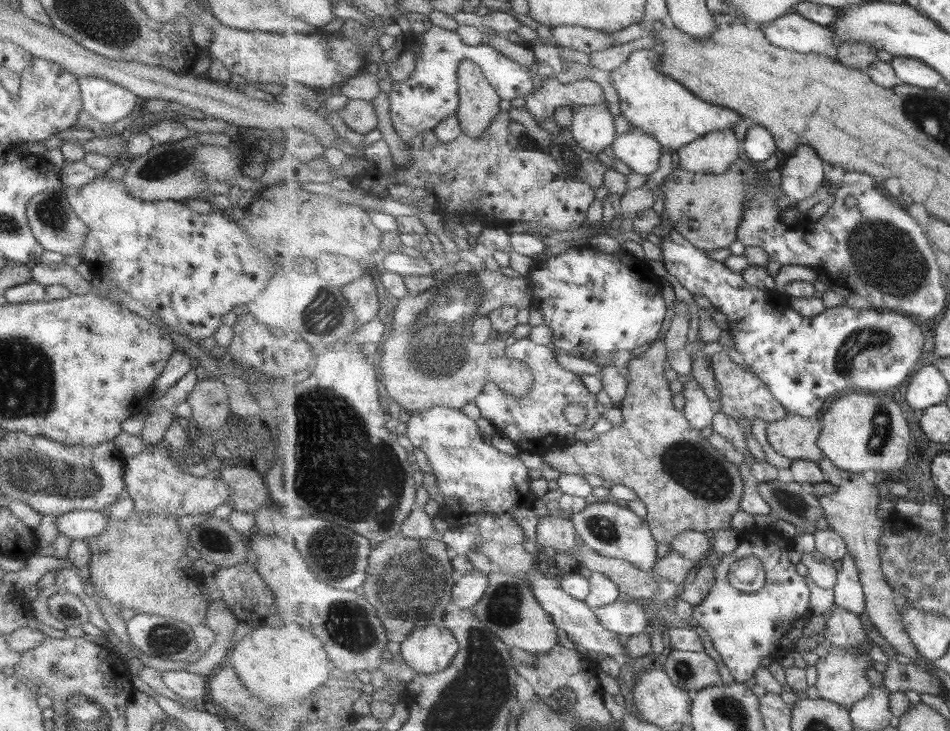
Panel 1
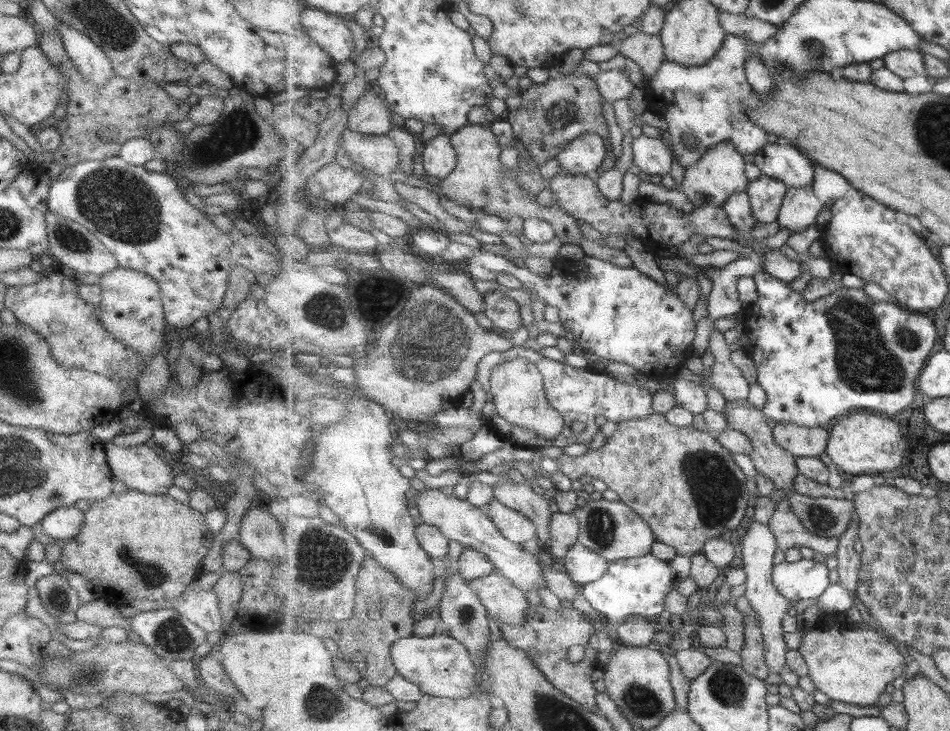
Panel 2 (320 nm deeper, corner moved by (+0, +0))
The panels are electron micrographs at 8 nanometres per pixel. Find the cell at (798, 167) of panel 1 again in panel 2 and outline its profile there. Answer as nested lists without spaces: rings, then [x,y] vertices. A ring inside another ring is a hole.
[[[813,186],[791,188],[783,201],[778,223],[791,233],[803,233],[817,225],[818,216],[824,208]]]

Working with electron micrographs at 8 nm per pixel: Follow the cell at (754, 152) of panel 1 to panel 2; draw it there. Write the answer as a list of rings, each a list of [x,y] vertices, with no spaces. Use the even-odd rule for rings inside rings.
[[[768,144],[755,155],[754,163],[763,175],[785,183],[789,189],[809,187],[815,182],[816,166],[799,148]]]

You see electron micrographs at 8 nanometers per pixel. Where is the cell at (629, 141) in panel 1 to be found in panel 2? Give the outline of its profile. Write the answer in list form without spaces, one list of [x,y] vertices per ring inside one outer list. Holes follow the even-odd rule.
[[[641,135],[633,143],[634,165],[641,168],[644,177],[669,175],[673,166],[674,153],[663,140]]]

